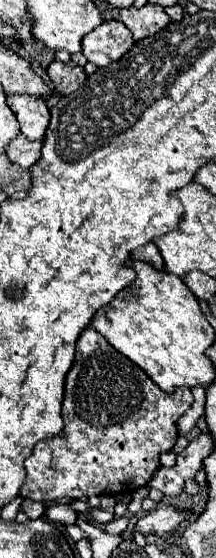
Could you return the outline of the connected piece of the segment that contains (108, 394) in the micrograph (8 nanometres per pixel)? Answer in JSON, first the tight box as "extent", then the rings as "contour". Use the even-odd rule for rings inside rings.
{"extent":[21,327,191,501],"contour":[[[87,327],[77,339],[77,353],[73,367],[65,377],[63,395],[63,421],[65,427],[59,435],[39,441],[33,455],[25,461],[27,479],[21,487],[21,497],[31,501],[55,501],[59,497],[93,497],[133,493],[145,487],[155,471],[161,467],[159,455],[171,451],[177,441],[177,419],[191,407],[191,389],[175,389],[175,393],[161,393],[161,389],[139,369],[133,361],[113,349],[93,327]]]}

